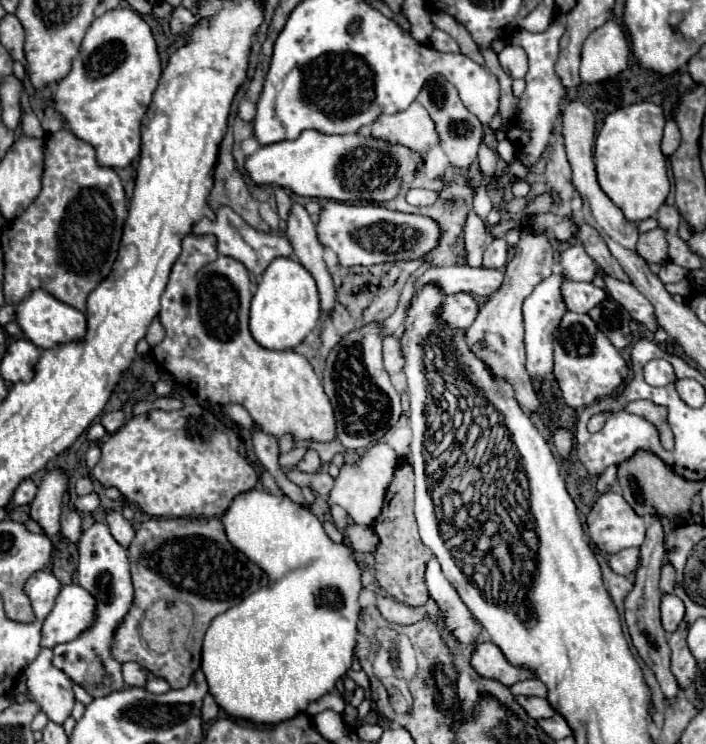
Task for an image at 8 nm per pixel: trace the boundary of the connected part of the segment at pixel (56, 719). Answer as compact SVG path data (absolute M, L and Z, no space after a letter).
M42 649L36 661L28 665L28 691L52 723L62 725L74 709L74 691L70 679L52 665L52 649Z

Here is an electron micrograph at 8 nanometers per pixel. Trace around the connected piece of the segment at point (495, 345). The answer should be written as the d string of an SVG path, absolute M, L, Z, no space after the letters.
M530 227L520 229L520 241L514 247L516 253L512 261L508 261L504 271L504 283L502 287L488 297L484 305L480 305L478 317L474 323L464 331L464 339L472 353L500 379L510 383L514 387L514 397L520 403L524 411L540 413L542 401L538 395L538 389L530 381L530 375L526 371L526 355L524 355L524 325L522 325L522 303L532 293L532 289L552 275L554 267L554 249L550 243L550 237L542 231L534 231Z

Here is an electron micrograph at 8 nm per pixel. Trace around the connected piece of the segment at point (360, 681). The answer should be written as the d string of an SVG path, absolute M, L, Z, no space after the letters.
M348 671L348 677L352 677L352 679L356 681L356 685L364 689L364 695L366 695L366 699L370 699L370 679L366 677L366 673L364 673L364 671L362 671L362 673Z

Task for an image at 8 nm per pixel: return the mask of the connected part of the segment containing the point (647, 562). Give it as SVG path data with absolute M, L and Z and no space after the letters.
M658 517L652 519L652 523L646 529L646 539L640 547L640 567L636 569L636 581L634 581L634 589L626 595L624 599L624 619L632 637L632 643L638 651L638 655L642 657L642 661L654 671L660 689L664 693L664 697L668 701L676 699L680 693L680 687L676 683L676 677L670 671L670 647L668 647L668 637L666 631L662 629L660 623L660 601L662 601L662 591L658 589L658 579L660 579L660 567L664 561L666 549L664 549L664 531L662 531L662 523Z

